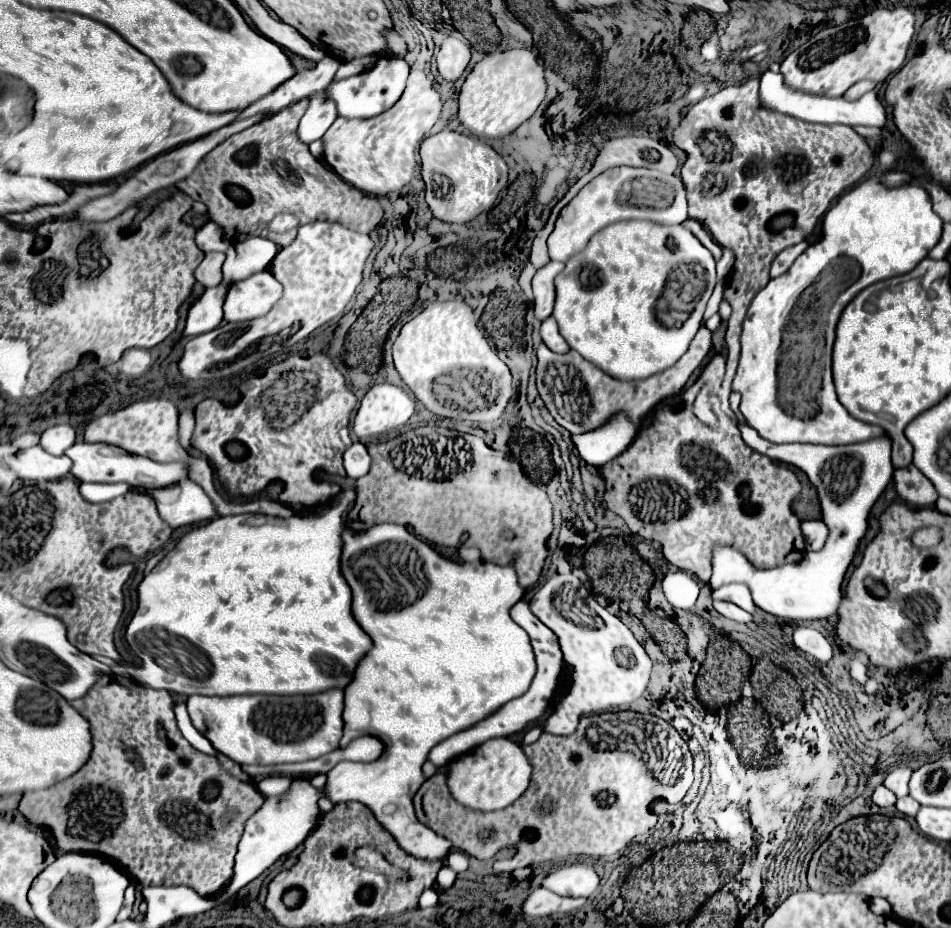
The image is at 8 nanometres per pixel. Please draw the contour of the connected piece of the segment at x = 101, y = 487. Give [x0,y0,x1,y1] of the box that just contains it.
[80,483,128,503]

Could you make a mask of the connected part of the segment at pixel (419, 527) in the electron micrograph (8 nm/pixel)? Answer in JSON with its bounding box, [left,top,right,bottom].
[350,425,552,589]

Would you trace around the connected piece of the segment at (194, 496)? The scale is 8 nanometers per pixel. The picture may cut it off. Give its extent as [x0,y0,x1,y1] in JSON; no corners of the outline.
[150,479,216,529]

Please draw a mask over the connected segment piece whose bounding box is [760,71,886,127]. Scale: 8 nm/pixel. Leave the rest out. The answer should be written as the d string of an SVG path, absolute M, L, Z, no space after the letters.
M766 71L760 79L760 99L766 107L774 111L788 113L796 119L808 121L808 123L850 123L850 125L868 125L868 127L884 127L886 125L886 109L880 103L876 91L868 91L856 101L848 99L828 99L828 97L816 97L810 93L800 93L784 85L784 79L780 73Z

